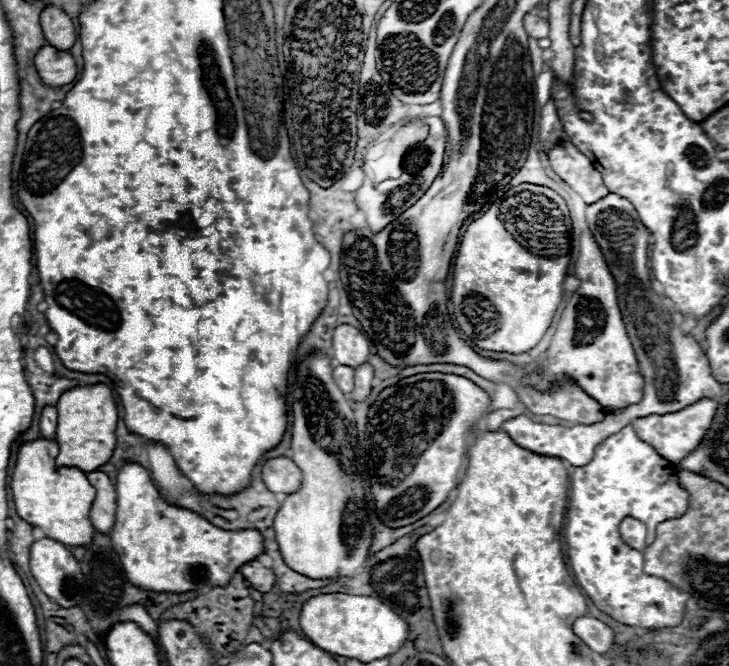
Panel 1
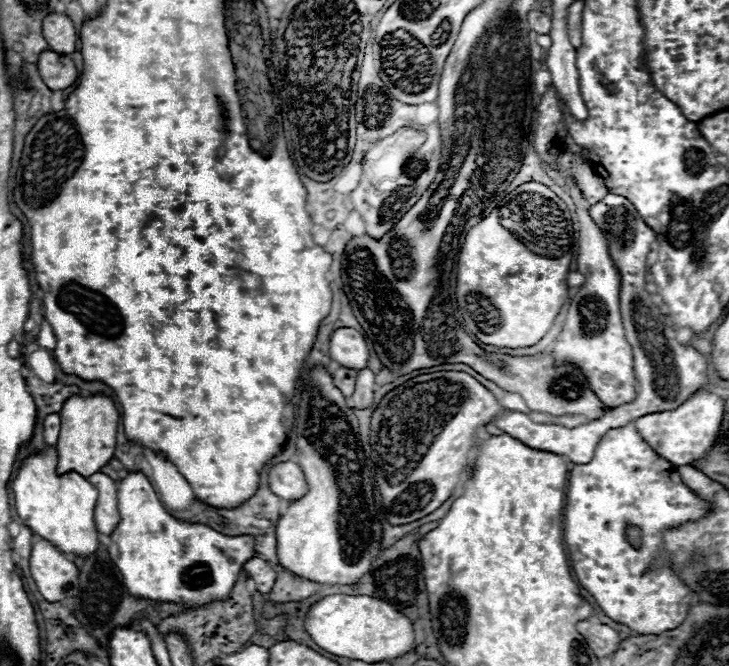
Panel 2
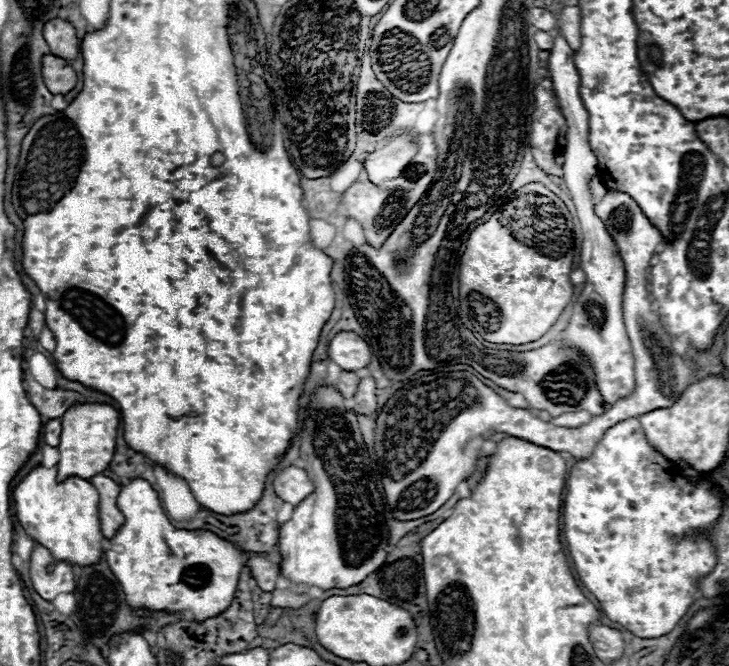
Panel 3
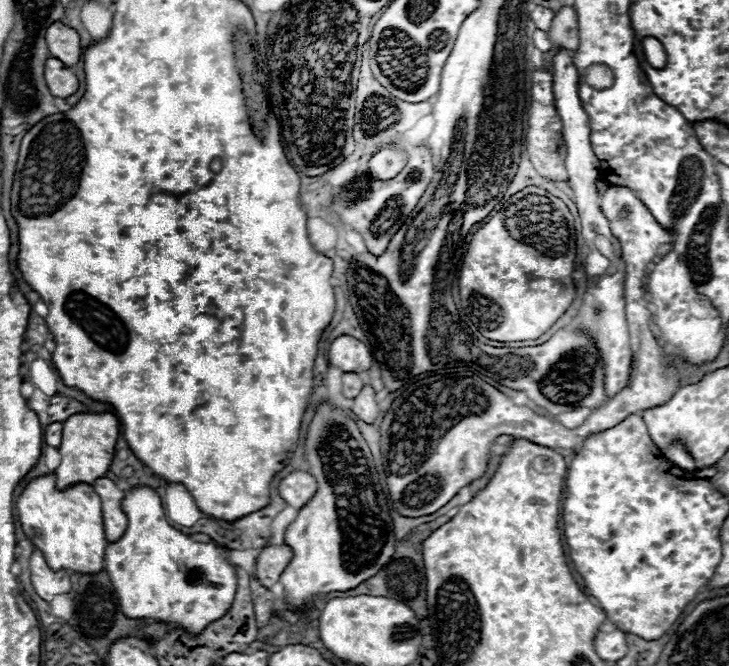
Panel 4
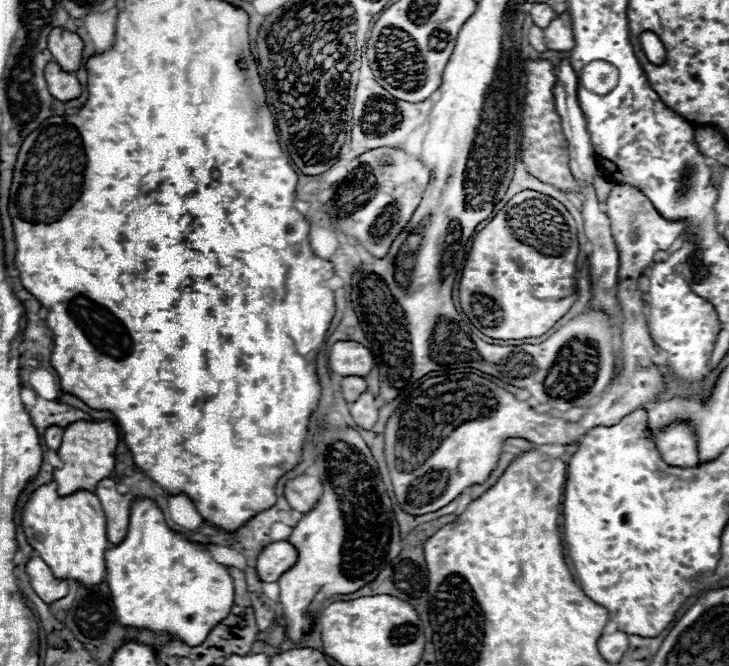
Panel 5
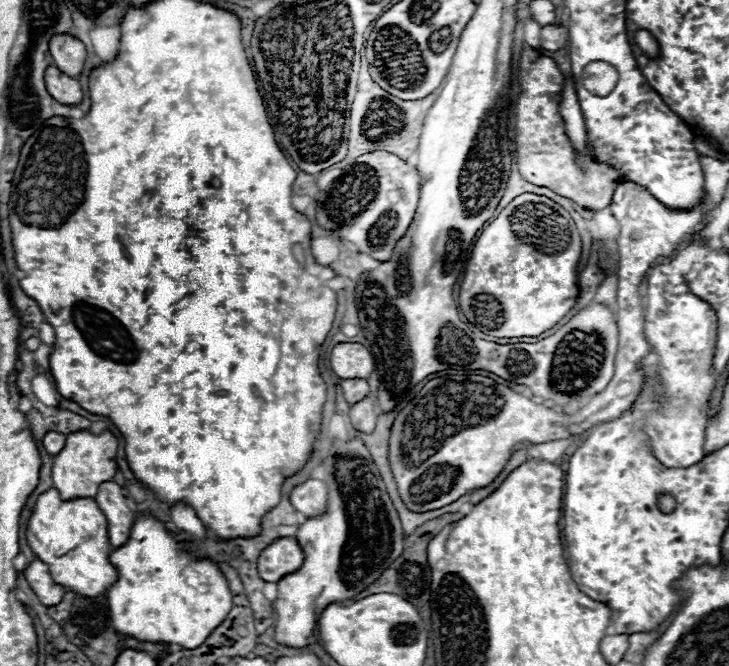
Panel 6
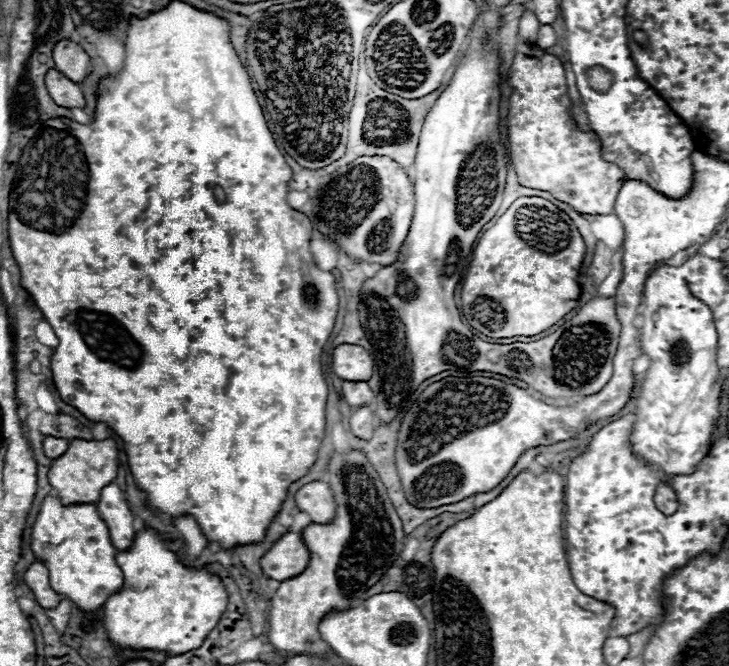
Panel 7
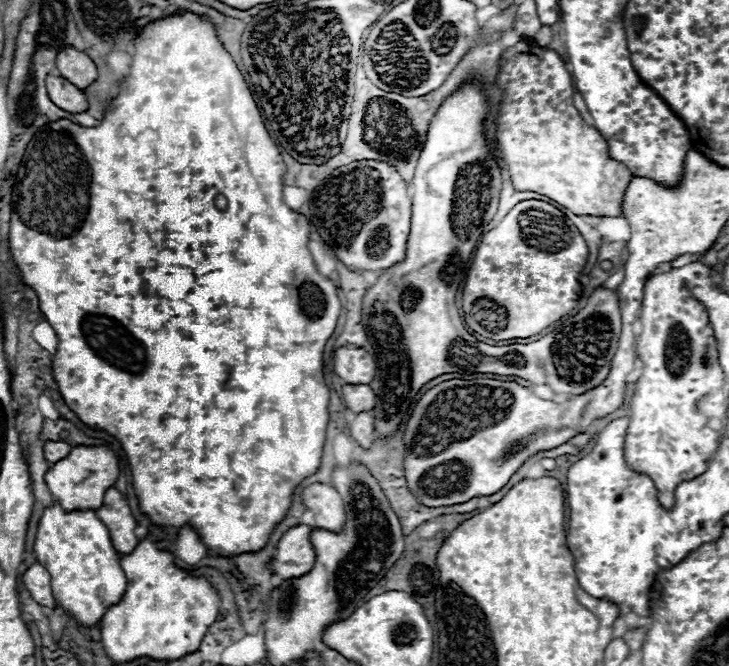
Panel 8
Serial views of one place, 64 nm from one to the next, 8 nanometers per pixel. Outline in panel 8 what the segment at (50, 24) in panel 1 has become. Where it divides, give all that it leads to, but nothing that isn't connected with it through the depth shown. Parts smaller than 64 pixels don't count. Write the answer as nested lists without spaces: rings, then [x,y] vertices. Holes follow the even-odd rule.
[[[64,48],[58,54],[56,66],[60,74],[80,90],[88,88],[98,78],[98,70],[94,62],[84,52],[78,52],[76,48]]]

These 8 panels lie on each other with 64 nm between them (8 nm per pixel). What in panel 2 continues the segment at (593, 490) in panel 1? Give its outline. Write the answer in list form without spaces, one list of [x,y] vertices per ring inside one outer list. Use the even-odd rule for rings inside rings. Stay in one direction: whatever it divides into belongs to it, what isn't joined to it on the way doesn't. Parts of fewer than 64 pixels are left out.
[[[636,424],[608,430],[596,446],[594,458],[588,464],[574,464],[568,478],[564,506],[564,540],[570,552],[574,574],[584,590],[588,590],[602,612],[614,622],[626,624],[636,634],[662,634],[680,626],[688,614],[694,592],[680,580],[678,572],[668,566],[660,554],[664,528],[700,520],[710,512],[710,504],[696,496],[680,478],[674,464],[658,456],[648,442],[638,434]],[[626,526],[636,526],[642,532],[642,542],[634,548],[626,538]]]

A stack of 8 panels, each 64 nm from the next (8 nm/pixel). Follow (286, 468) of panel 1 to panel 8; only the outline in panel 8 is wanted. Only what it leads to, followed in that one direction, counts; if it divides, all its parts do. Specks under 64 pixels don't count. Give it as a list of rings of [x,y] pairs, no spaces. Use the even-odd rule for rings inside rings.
[[[312,484],[304,488],[302,500],[306,508],[314,512],[316,528],[324,528],[330,532],[342,532],[346,524],[346,512],[344,512],[344,502],[334,486]]]

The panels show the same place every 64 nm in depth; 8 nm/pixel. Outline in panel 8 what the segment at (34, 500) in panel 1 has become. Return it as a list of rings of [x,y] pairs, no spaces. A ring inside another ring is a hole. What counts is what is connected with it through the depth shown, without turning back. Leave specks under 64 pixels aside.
[[[54,504],[44,510],[38,530],[36,530],[36,542],[34,542],[36,560],[50,572],[52,578],[52,594],[56,600],[56,606],[62,606],[78,624],[92,628],[96,626],[106,610],[112,604],[118,604],[126,590],[126,576],[120,568],[120,554],[114,550],[108,528],[98,520],[94,510],[76,510],[76,512],[64,512],[60,504]]]

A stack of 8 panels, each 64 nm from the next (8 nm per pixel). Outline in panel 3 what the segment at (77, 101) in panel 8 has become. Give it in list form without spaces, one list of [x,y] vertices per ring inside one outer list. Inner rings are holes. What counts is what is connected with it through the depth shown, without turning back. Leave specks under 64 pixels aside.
[[[52,54],[42,58],[42,78],[52,94],[68,94],[78,82],[70,62]]]

